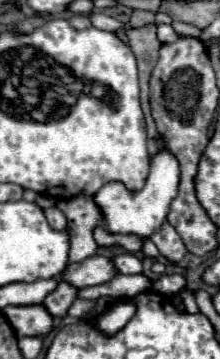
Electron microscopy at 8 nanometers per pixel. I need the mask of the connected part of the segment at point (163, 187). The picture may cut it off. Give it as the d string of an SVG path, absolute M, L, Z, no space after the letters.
M157 136L157 144L159 144L159 150L151 158L151 172L149 172L149 178L141 190L131 192L121 182L109 182L95 194L95 202L103 210L105 228L109 232L135 234L135 236L149 238L165 222L165 218L169 214L169 204L175 198L177 188L179 188L179 162L167 150L167 146L163 146L163 140L159 136Z

